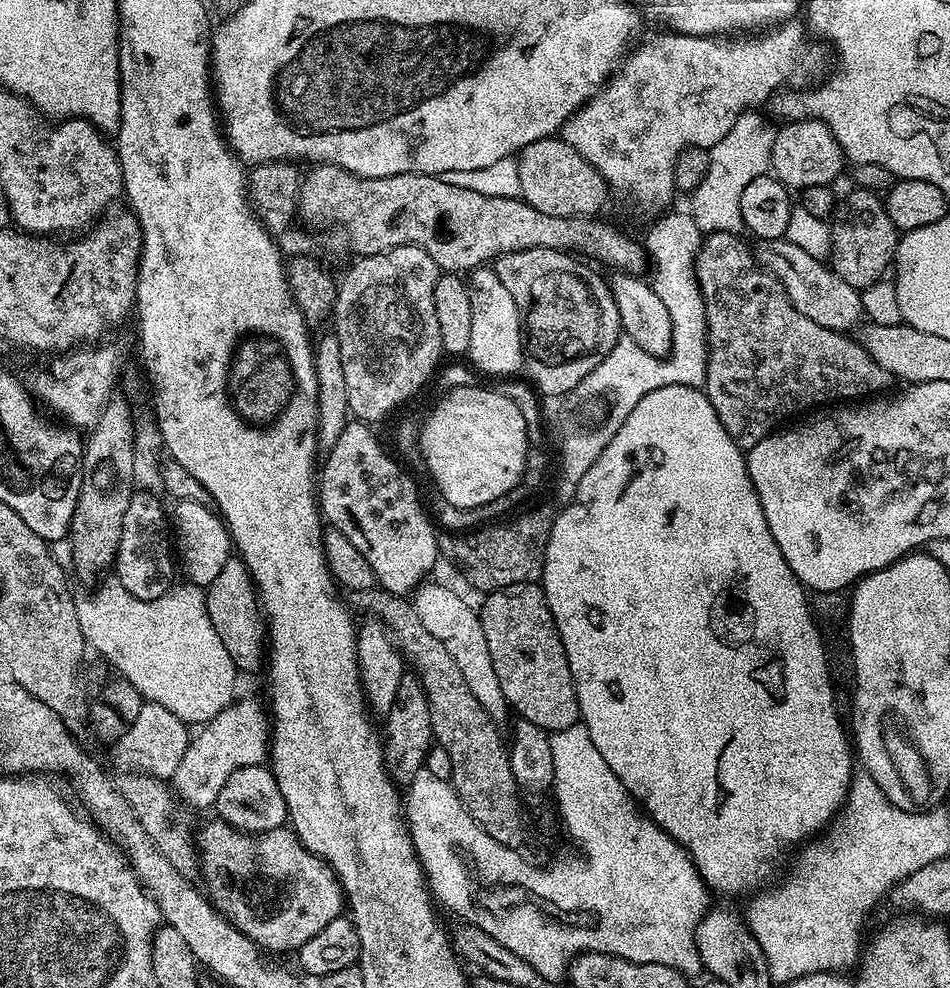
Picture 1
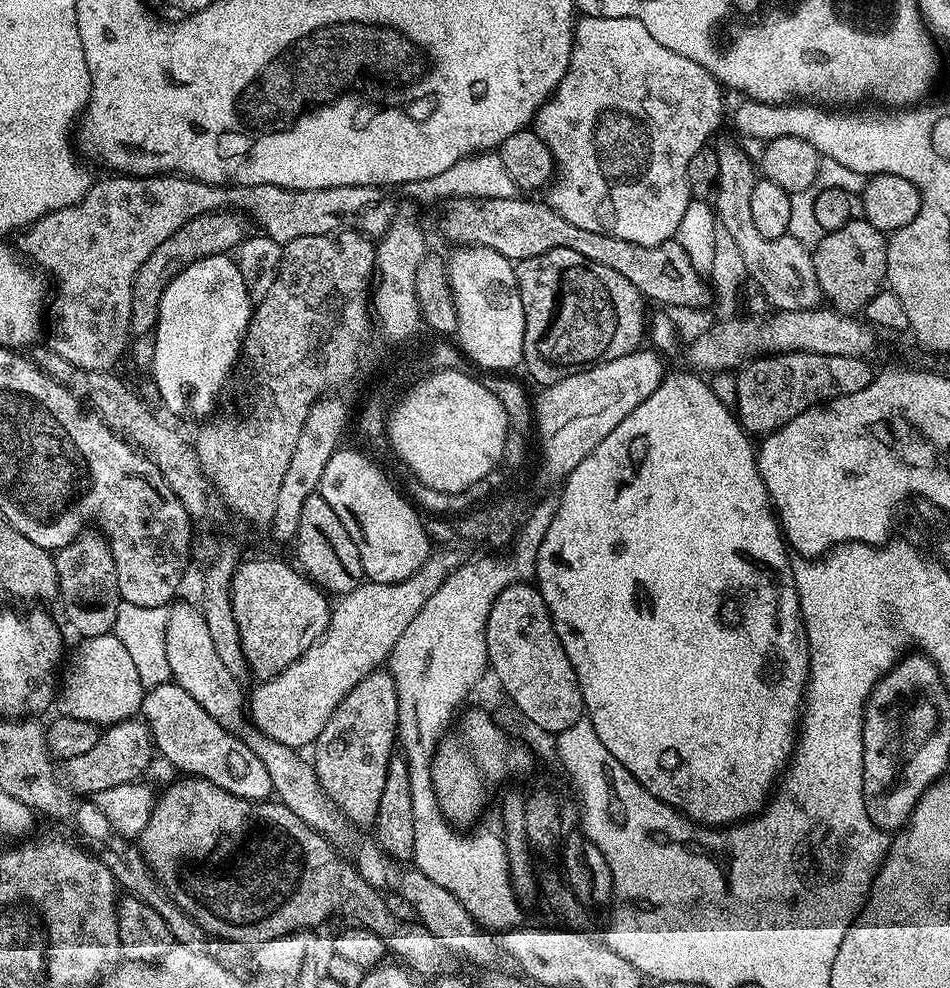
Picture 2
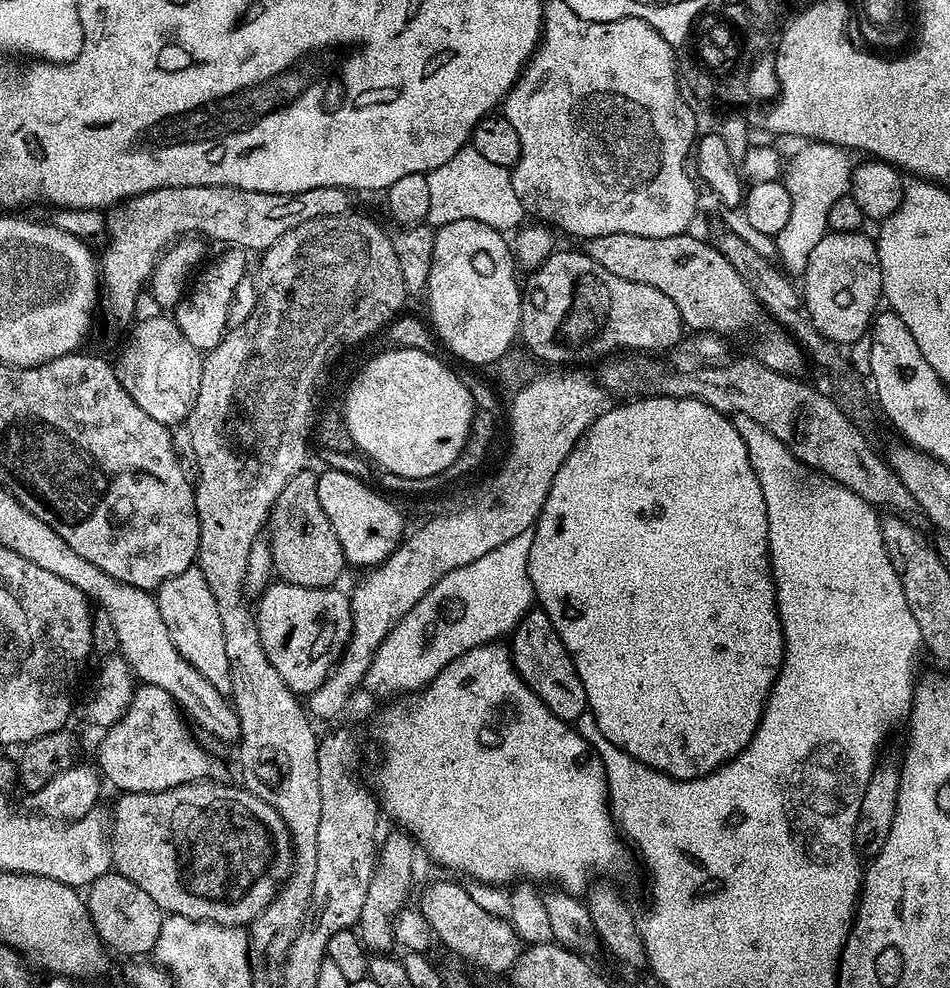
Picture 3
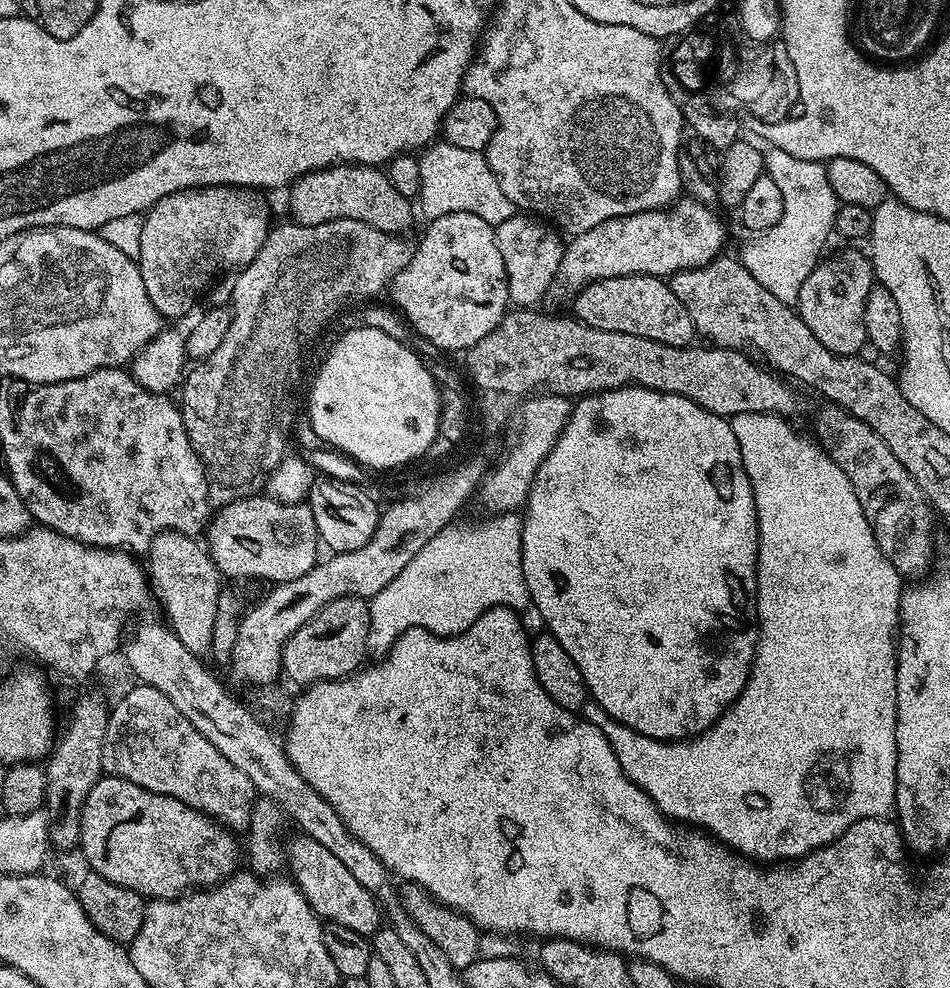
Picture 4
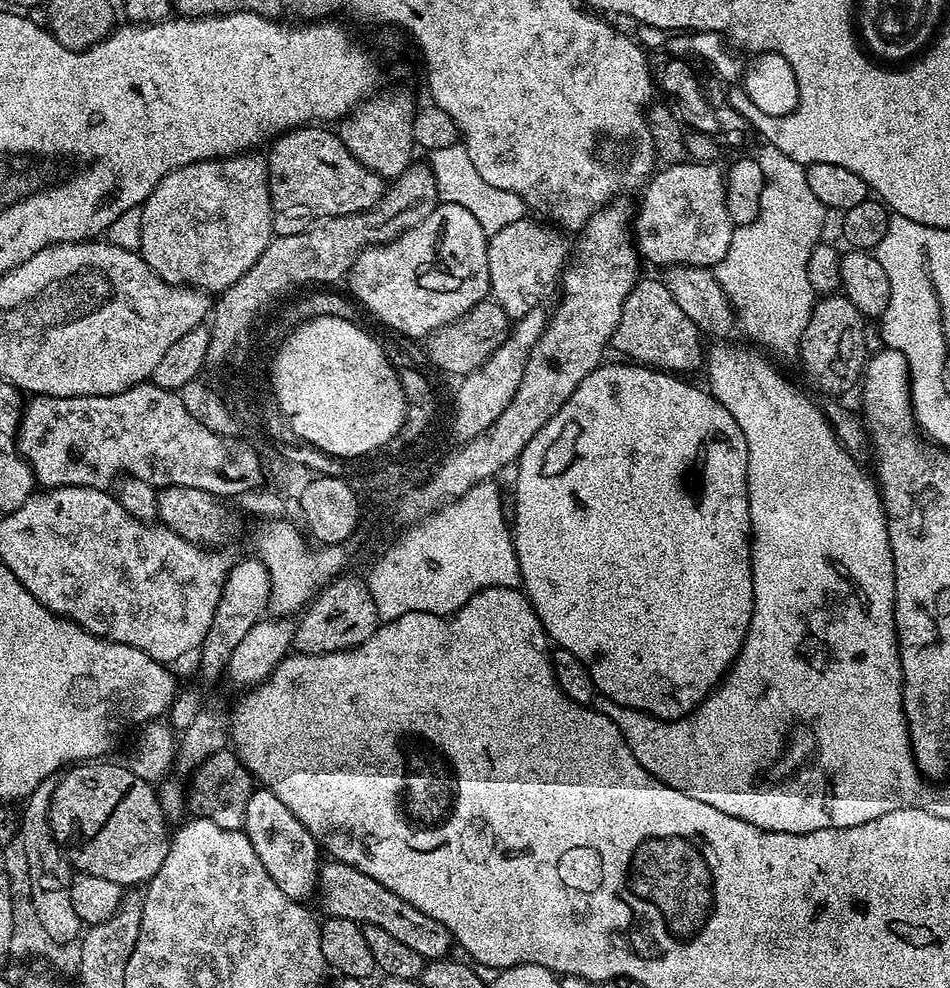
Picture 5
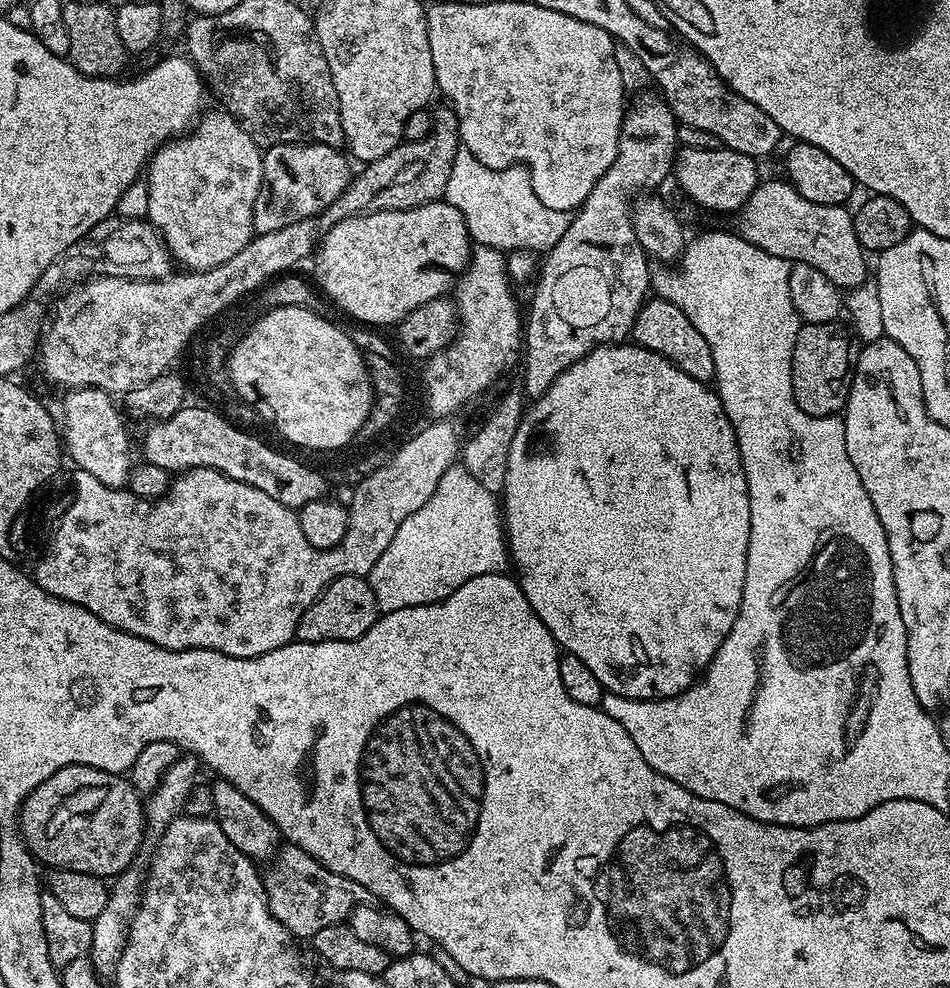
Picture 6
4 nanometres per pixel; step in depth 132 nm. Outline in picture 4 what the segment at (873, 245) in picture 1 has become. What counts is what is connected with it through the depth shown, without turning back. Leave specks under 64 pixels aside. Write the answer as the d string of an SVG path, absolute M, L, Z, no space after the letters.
M840 252L828 261L820 262L806 282L795 303L802 322L810 326L814 338L839 356L863 353L868 335L864 325L864 311L870 290L874 287L874 265L867 255L860 252Z

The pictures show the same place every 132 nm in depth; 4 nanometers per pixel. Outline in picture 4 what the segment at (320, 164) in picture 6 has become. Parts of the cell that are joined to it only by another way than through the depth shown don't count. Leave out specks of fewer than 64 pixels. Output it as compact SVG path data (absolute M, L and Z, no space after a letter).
M337 164L293 180L287 189L291 219L298 224L321 224L331 220L366 222L383 232L404 234L412 224L414 204L390 182L387 171L370 164Z

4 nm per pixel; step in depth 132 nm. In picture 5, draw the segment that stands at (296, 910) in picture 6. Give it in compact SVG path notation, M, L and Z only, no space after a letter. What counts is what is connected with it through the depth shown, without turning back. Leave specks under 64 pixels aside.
M325 859L320 866L318 881L318 897L320 908L325 917L350 918L358 925L373 924L382 926L393 938L405 946L411 946L422 954L424 961L443 960L451 953L454 941L450 930L442 926L442 922L430 918L430 914L422 914L418 906L410 906L403 898L398 898L394 890L386 890L382 882L374 882L370 874L362 874L362 870L354 870L354 866L346 866L340 860Z

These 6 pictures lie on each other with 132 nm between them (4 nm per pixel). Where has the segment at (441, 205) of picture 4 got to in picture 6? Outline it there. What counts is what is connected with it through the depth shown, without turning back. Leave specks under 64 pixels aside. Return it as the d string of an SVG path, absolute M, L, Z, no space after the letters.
M461 150L454 158L454 170L450 170L443 199L466 218L468 232L477 245L498 248L508 254L517 249L553 248L562 231L561 212L542 206L542 198L534 194L527 168L491 168L478 162L467 150Z

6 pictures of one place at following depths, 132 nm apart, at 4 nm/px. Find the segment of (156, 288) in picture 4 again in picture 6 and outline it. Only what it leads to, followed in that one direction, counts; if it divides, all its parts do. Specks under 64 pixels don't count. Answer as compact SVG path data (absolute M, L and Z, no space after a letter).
M205 111L194 127L182 136L161 144L146 165L148 223L160 231L173 261L188 270L204 272L230 262L254 235L254 206L264 177L262 149L228 111Z

